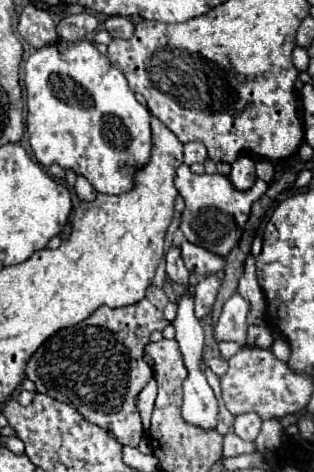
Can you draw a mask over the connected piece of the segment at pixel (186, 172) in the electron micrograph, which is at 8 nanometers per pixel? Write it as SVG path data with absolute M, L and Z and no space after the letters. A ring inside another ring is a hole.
M180 165L176 169L176 179L174 179L180 195L186 201L184 213L182 213L182 223L180 229L186 235L186 239L218 257L226 257L232 247L240 241L244 225L250 217L250 207L254 201L258 201L266 189L268 183L257 179L252 189L248 191L238 191L230 183L228 177L224 175L194 175L188 165Z

